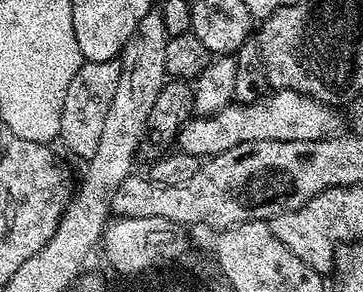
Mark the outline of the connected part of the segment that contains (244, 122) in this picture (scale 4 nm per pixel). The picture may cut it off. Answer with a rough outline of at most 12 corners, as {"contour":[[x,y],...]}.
{"contour":[[271,91],[191,118],[181,151],[219,156],[257,140],[325,140],[329,104]]}

